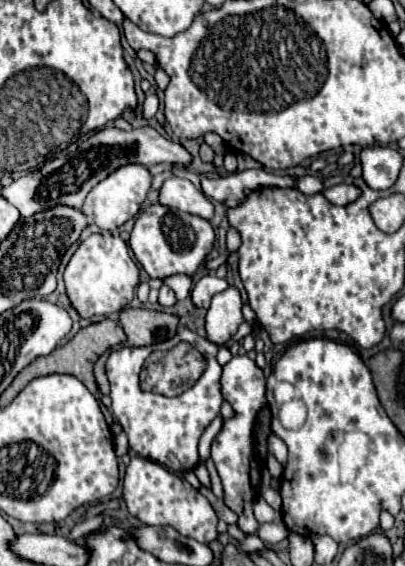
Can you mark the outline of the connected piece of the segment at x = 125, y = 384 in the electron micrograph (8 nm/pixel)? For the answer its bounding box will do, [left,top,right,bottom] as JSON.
[106,328,224,473]

